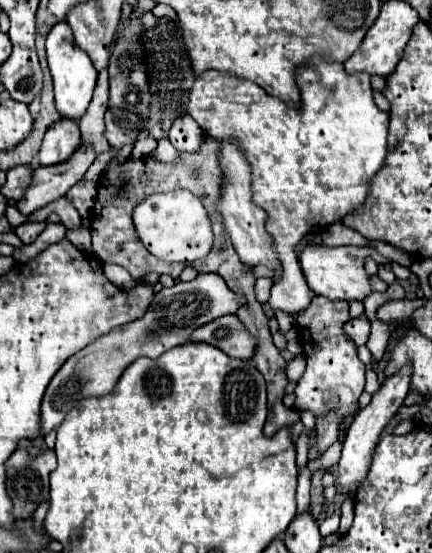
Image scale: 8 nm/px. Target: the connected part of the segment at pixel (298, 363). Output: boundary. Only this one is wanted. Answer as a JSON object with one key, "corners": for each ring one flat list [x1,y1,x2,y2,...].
{"corners":[[297,356,295,360,291,360,287,364,287,378,291,382,297,382,303,376,303,370,305,370,305,358,303,356]]}

